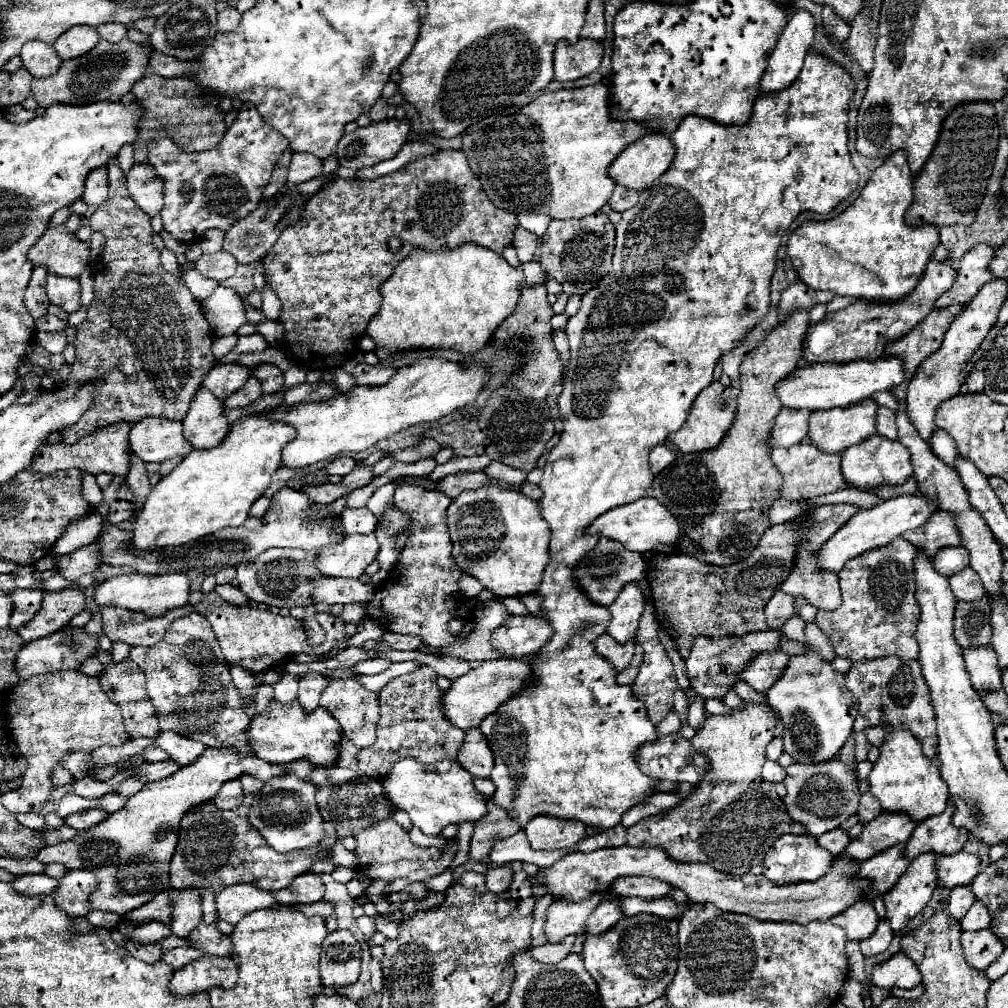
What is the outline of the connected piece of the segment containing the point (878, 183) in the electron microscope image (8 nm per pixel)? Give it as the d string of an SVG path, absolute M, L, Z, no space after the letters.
M903 150L893 152L873 172L867 184L871 184L871 200L859 196L845 212L831 220L801 222L801 226L789 236L787 254L793 260L799 278L815 290L831 290L839 296L857 296L867 300L891 302L899 300L901 296L907 296L917 286L921 272L929 262L929 252L933 252L933 248L939 244L939 228L935 228L935 224L911 228L905 223L903 214L913 200L913 177L907 164L907 154Z

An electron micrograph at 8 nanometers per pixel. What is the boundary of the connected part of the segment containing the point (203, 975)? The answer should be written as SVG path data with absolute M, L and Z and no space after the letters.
M207 954L201 960L193 960L183 968L175 970L171 990L177 994L193 994L209 990L213 986L231 988L237 980L237 964L229 956Z

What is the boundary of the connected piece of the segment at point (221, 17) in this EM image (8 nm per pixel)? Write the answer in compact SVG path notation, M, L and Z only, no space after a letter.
M227 6L223 12L217 14L217 26L221 32L231 32L239 24L239 20L241 20L241 14L231 6Z

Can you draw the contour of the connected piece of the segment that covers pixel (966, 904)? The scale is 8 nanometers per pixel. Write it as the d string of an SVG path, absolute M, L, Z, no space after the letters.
M955 886L951 890L951 896L949 896L949 914L953 914L957 920L961 920L965 916L965 912L973 906L975 902L975 896L971 892L969 886Z

